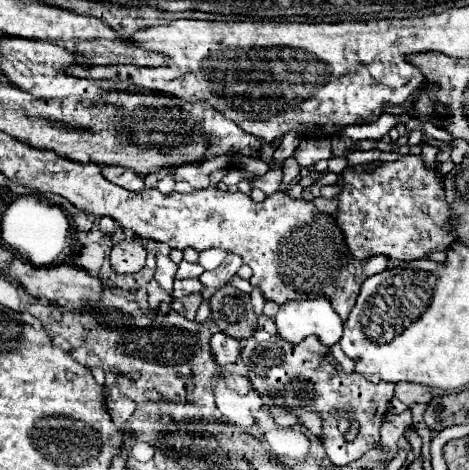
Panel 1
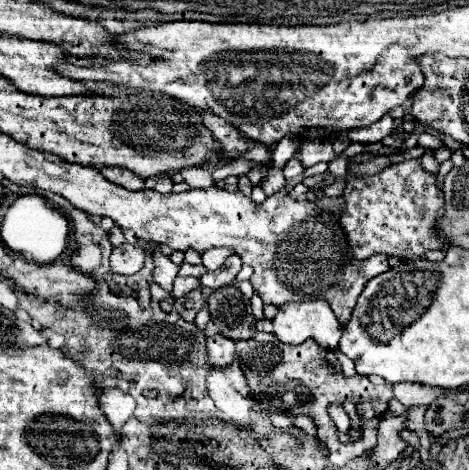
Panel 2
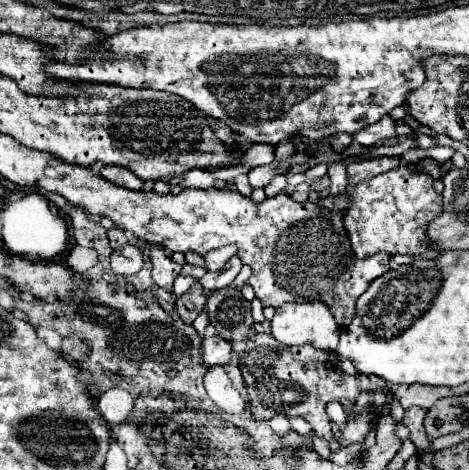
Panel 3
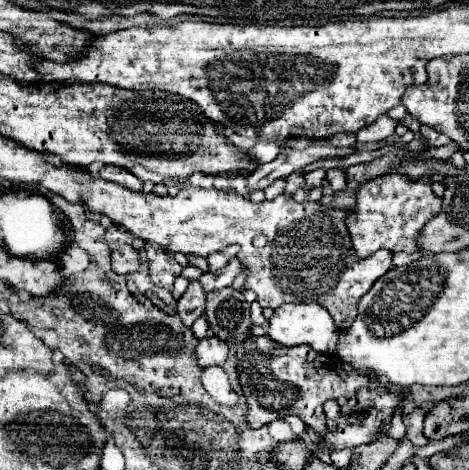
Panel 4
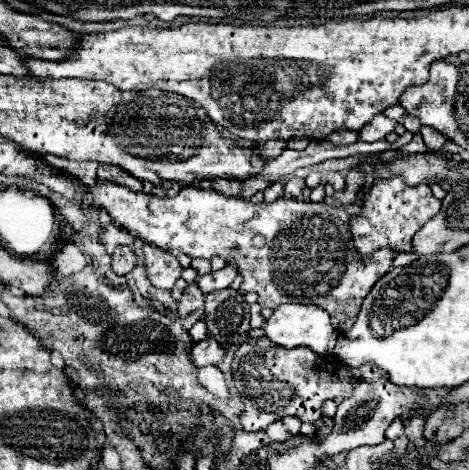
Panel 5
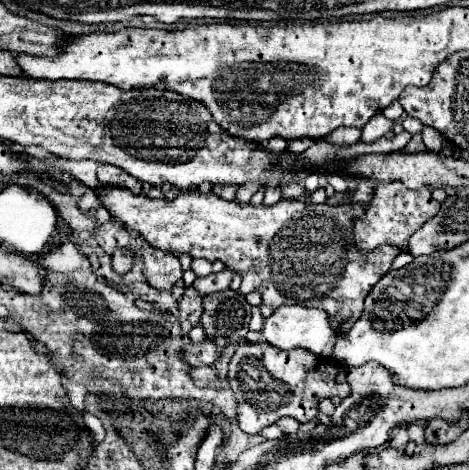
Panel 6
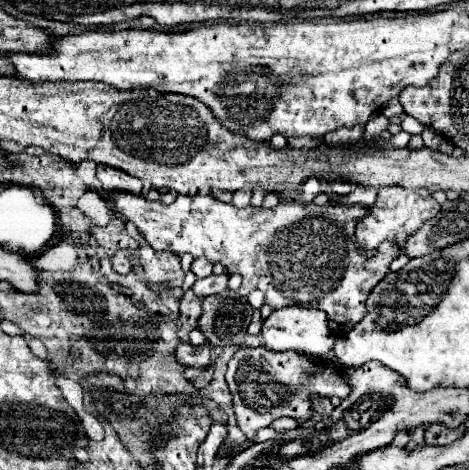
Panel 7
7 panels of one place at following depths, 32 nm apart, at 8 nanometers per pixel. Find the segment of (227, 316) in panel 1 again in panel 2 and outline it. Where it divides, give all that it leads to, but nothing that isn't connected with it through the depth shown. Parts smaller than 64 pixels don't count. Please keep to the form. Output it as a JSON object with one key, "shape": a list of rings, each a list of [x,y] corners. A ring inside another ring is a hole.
{"shape":[[[236,286],[214,290],[208,298],[208,308],[212,322],[226,338],[248,340],[256,332],[256,318],[250,300]]]}

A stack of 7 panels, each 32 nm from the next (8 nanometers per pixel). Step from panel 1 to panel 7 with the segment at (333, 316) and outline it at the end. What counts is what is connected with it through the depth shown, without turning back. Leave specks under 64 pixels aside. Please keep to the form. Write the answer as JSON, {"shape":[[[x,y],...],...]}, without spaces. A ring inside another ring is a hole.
{"shape":[[[302,306],[274,310],[264,320],[262,338],[264,338],[264,346],[270,350],[276,350],[276,352],[282,352],[282,350],[308,352],[316,358],[328,356],[328,352],[334,348],[334,336],[332,336],[332,330],[328,328],[326,312],[320,312],[316,308],[302,308]]]}

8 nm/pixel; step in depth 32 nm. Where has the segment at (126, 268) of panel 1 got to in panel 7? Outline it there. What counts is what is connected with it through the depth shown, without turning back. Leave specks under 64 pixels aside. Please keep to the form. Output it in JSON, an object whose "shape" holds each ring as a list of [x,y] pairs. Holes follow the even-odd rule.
{"shape":[[[116,250],[116,254],[112,256],[112,268],[118,274],[128,274],[132,270],[130,258],[132,258],[132,252],[130,250]]]}

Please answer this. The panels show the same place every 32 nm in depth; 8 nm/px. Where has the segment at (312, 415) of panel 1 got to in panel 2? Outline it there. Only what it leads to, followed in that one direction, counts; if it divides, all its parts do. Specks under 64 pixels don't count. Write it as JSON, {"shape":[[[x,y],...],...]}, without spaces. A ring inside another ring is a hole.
{"shape":[[[298,414],[294,418],[294,426],[298,426],[300,430],[304,430],[310,436],[316,436],[318,434],[318,426],[316,426],[316,422],[314,422],[314,418],[310,414]]]}

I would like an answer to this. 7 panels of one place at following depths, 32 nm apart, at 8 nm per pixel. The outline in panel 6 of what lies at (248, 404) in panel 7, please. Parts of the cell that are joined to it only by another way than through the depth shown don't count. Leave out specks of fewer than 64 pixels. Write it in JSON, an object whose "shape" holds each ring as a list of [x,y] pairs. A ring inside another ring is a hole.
{"shape":[[[268,342],[240,344],[230,360],[228,380],[238,398],[238,422],[246,434],[258,434],[284,416],[292,416],[298,422],[316,420],[318,404],[324,398],[350,396],[346,368],[336,360],[316,356],[304,348],[272,348]]]}

